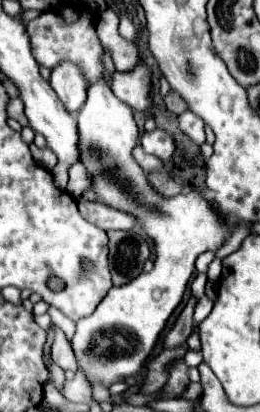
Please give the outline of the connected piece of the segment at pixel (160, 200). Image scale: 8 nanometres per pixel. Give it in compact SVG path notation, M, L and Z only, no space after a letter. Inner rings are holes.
M95 83L89 87L87 101L77 113L77 131L79 161L85 165L91 177L91 191L95 193L97 201L133 215L141 229L153 239L157 255L149 273L135 277L127 285L111 287L99 307L89 317L77 321L77 331L71 343L75 355L79 357L79 367L85 371L91 383L101 381L105 387L109 387L123 377L137 375L145 367L145 359L155 347L169 315L183 299L185 287L195 271L193 265L197 255L217 251L233 233L235 219L217 209L201 191L165 197L151 187L147 171L141 169L131 153L139 139L133 109L117 99L105 83ZM105 331L137 333L133 353L107 353L107 357L95 355L91 349L93 337Z

